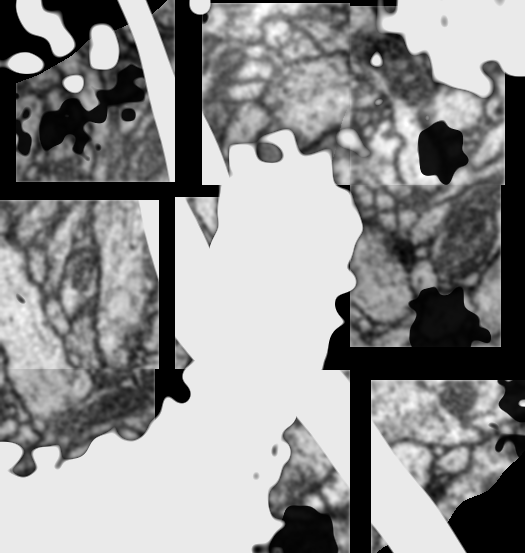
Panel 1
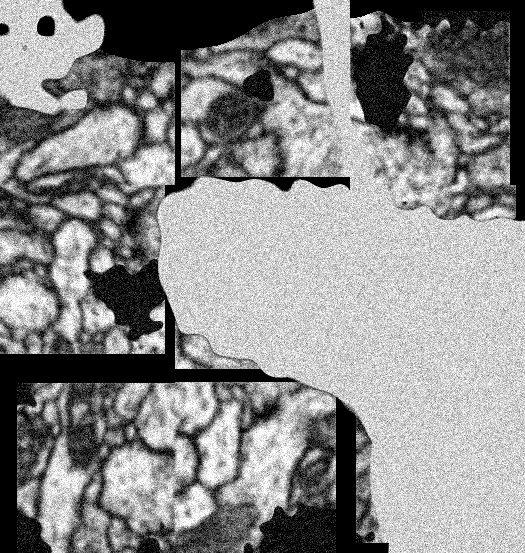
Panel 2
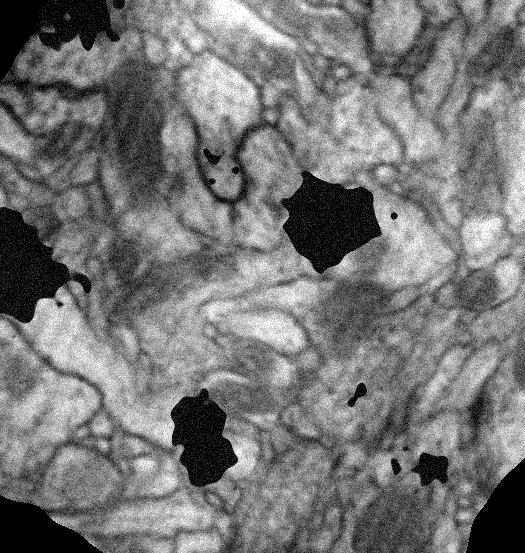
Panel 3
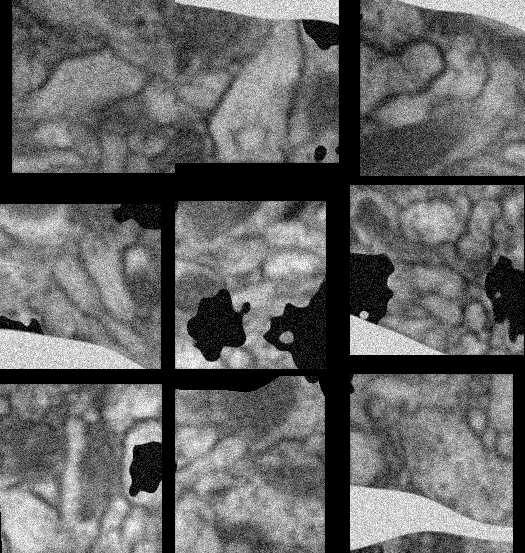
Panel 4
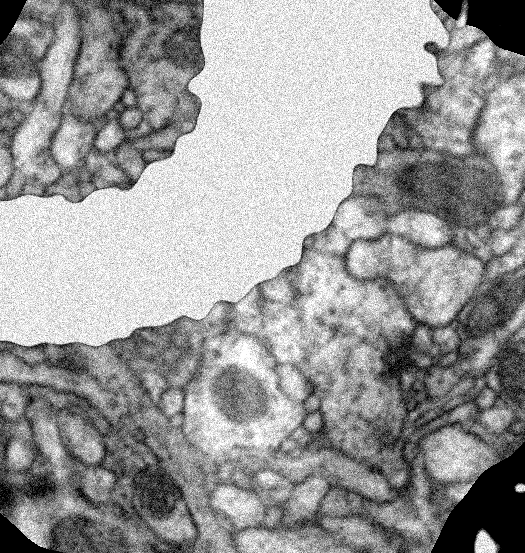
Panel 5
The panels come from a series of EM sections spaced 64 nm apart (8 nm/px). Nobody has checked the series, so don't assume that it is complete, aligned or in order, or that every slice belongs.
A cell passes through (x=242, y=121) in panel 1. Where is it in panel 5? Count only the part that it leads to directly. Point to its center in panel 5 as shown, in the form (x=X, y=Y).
(x=429, y=229)

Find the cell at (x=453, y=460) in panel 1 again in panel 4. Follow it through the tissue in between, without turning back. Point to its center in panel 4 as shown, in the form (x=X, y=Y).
(x=286, y=233)

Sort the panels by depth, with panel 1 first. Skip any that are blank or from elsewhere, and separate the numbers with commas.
1, 2, 3, 4, 5

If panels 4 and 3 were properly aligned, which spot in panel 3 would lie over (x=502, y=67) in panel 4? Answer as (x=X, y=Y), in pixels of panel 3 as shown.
(x=180, y=241)

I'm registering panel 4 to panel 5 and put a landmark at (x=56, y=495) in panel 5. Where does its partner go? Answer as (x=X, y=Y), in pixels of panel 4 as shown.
(x=277, y=215)

